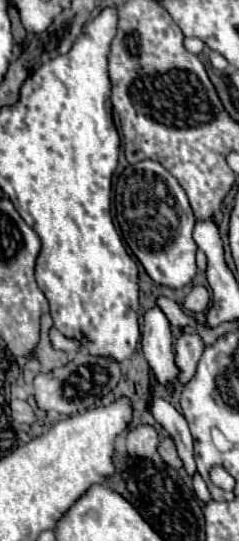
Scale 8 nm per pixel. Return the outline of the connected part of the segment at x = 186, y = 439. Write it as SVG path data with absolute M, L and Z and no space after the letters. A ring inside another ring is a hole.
M154 397L150 403L150 413L154 415L154 419L170 433L170 437L174 439L176 447L178 447L178 455L184 463L184 469L188 473L188 477L194 477L196 473L196 463L194 463L194 447L192 447L192 435L188 429L186 419L182 417L182 413L178 413L178 409L168 403L162 397Z

